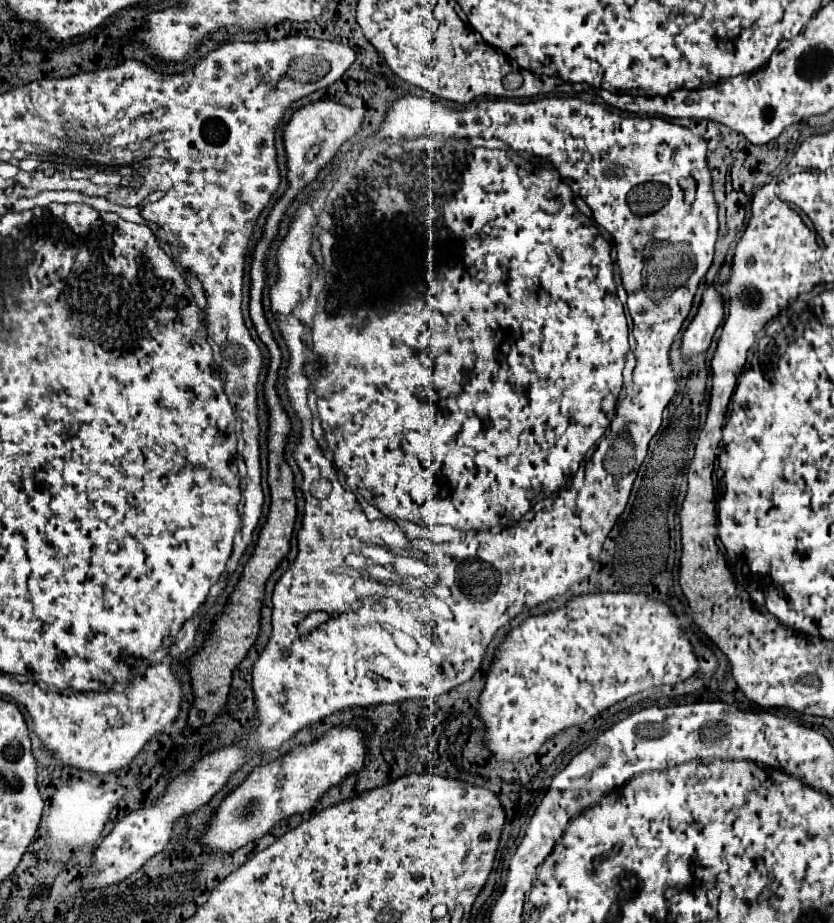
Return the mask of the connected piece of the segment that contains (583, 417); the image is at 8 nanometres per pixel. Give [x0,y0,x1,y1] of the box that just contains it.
[84,96,718,888]

